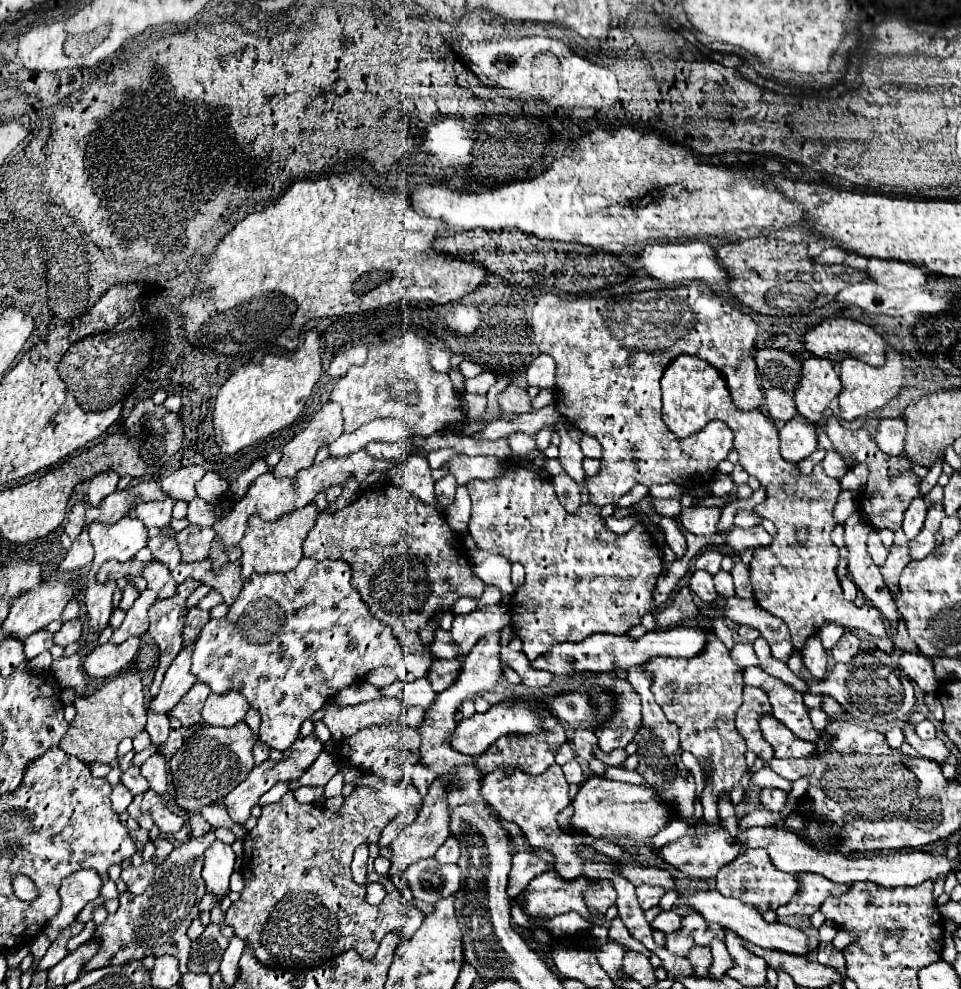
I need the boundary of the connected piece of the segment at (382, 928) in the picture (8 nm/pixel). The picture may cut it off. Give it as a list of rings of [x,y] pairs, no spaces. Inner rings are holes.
[[[368,786],[354,788],[338,814],[328,812],[320,804],[298,804],[290,790],[282,796],[280,802],[262,806],[262,814],[256,826],[244,838],[244,890],[240,900],[228,908],[226,924],[234,928],[236,936],[250,944],[250,950],[260,964],[290,972],[318,968],[350,948],[354,948],[362,958],[372,958],[378,950],[380,938],[390,930],[400,930],[402,940],[408,940],[420,928],[424,912],[418,912],[414,904],[408,904],[392,880],[388,876],[376,874],[372,868],[372,862],[378,856],[380,834],[396,814],[398,812],[392,806],[374,800]],[[362,842],[370,846],[368,874],[364,884],[356,884],[350,874],[350,862],[354,848]],[[370,882],[378,882],[386,888],[386,898],[378,906],[366,902],[366,886]]]

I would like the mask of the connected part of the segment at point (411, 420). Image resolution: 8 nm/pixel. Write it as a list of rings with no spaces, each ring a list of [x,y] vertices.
[[[405,330],[382,342],[378,348],[372,348],[362,366],[352,366],[348,370],[348,374],[336,382],[330,394],[330,400],[336,400],[342,406],[344,432],[354,432],[362,424],[376,418],[400,420],[422,438],[432,436],[446,424],[460,428],[464,422],[460,398],[454,396],[448,374],[440,374],[430,366],[428,348],[430,342],[426,336]]]

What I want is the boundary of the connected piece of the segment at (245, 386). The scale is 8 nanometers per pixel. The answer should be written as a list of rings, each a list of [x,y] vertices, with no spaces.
[[[306,338],[304,348],[292,356],[264,356],[258,364],[246,364],[234,372],[218,392],[214,404],[214,440],[224,454],[236,454],[268,434],[292,424],[303,410],[320,378],[320,344]]]

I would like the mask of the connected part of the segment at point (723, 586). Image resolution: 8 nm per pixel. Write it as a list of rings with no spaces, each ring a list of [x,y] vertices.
[[[720,570],[716,576],[714,576],[714,584],[716,584],[716,592],[722,596],[722,598],[730,598],[734,596],[734,584],[732,584],[732,576],[724,570]]]

